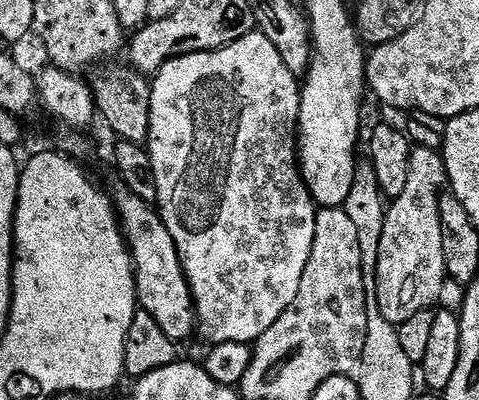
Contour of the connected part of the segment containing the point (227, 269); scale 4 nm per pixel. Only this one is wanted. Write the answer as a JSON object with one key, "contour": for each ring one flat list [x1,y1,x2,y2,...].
{"contour":[[254,31,243,35,243,39,235,39,235,43,224,45,222,49,212,49,206,53,188,53,182,57,172,57,152,78,149,94,151,95,151,119,149,120,147,150,150,157,151,171,154,173,155,187,157,188,155,205,160,212,162,223,167,227,167,231,171,231,171,239,175,239,175,251,179,251,179,263,185,272,189,290,193,296,193,306,197,312,196,332,199,337,201,333,202,339,209,341,210,346,221,343,243,343,245,345,256,343,263,335,263,331,267,331,267,327,271,327,271,323,275,323,275,319,279,319,279,315,283,315,283,311,287,311,287,307,291,307,291,303,295,303,295,295,299,292,299,283,303,279,307,259,311,259,311,247,315,243,315,219,317,218,318,206,314,205,309,188,305,186,305,181,301,177,299,158,297,156,297,120,299,119,299,107,301,106,301,85,299,84,298,74,287,71,287,63,283,63,283,59,279,56,279,51,275,51,275,47,271,44,271,39,267,39,267,35]]}

